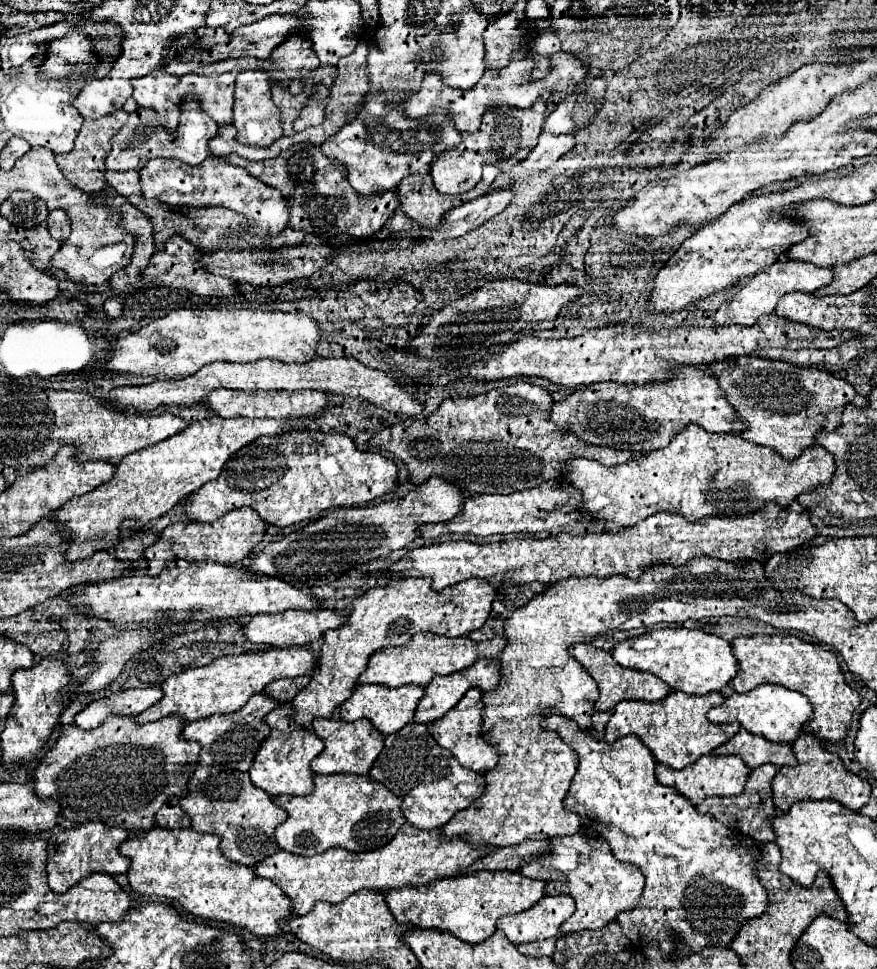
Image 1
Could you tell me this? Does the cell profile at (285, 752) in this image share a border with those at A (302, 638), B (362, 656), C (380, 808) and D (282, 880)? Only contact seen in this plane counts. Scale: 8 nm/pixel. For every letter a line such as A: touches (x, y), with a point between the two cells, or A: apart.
A: apart
B: touches (295, 721)
C: touches (299, 795)
D: apart

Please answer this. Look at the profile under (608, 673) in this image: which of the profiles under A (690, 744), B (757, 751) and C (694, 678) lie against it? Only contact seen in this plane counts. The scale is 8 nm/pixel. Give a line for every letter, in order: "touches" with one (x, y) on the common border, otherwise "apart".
A: touches (642, 701)
B: apart
C: touches (640, 670)

